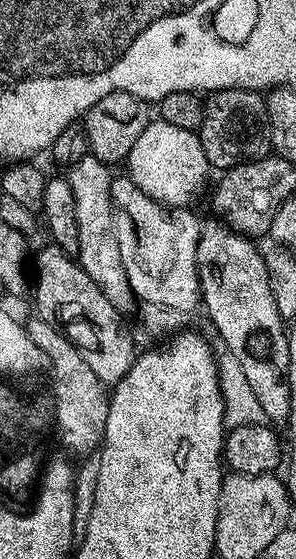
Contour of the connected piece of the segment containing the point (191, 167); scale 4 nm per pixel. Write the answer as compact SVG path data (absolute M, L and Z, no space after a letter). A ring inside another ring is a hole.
M155 119L138 136L126 159L127 175L163 207L184 208L204 186L210 167L197 133Z

